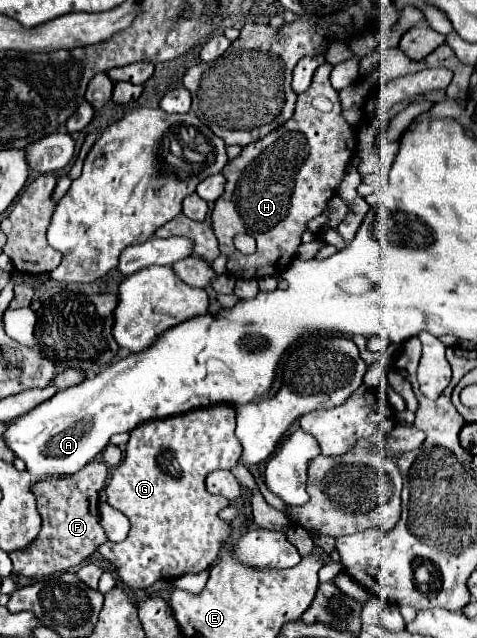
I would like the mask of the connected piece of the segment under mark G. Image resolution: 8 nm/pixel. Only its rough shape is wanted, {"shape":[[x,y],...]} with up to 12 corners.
{"shape":[[235,407],[139,423],[105,487],[131,521],[99,553],[147,589],[231,535],[205,477],[235,467]]}

